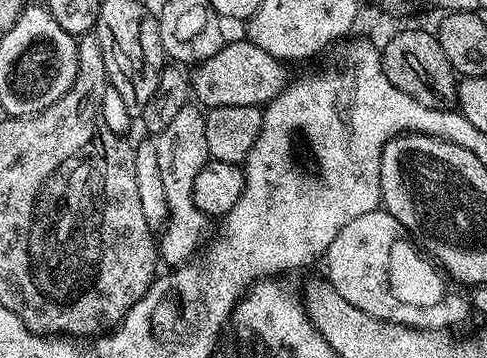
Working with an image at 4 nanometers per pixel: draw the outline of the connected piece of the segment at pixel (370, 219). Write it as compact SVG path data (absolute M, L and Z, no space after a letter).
M383 207L356 216L340 229L325 256L327 280L335 291L352 306L366 311L373 318L419 330L448 330L461 324L469 312L469 301L453 291L446 292L437 305L410 305L396 299L389 287L389 252L393 242L404 236L405 230Z

